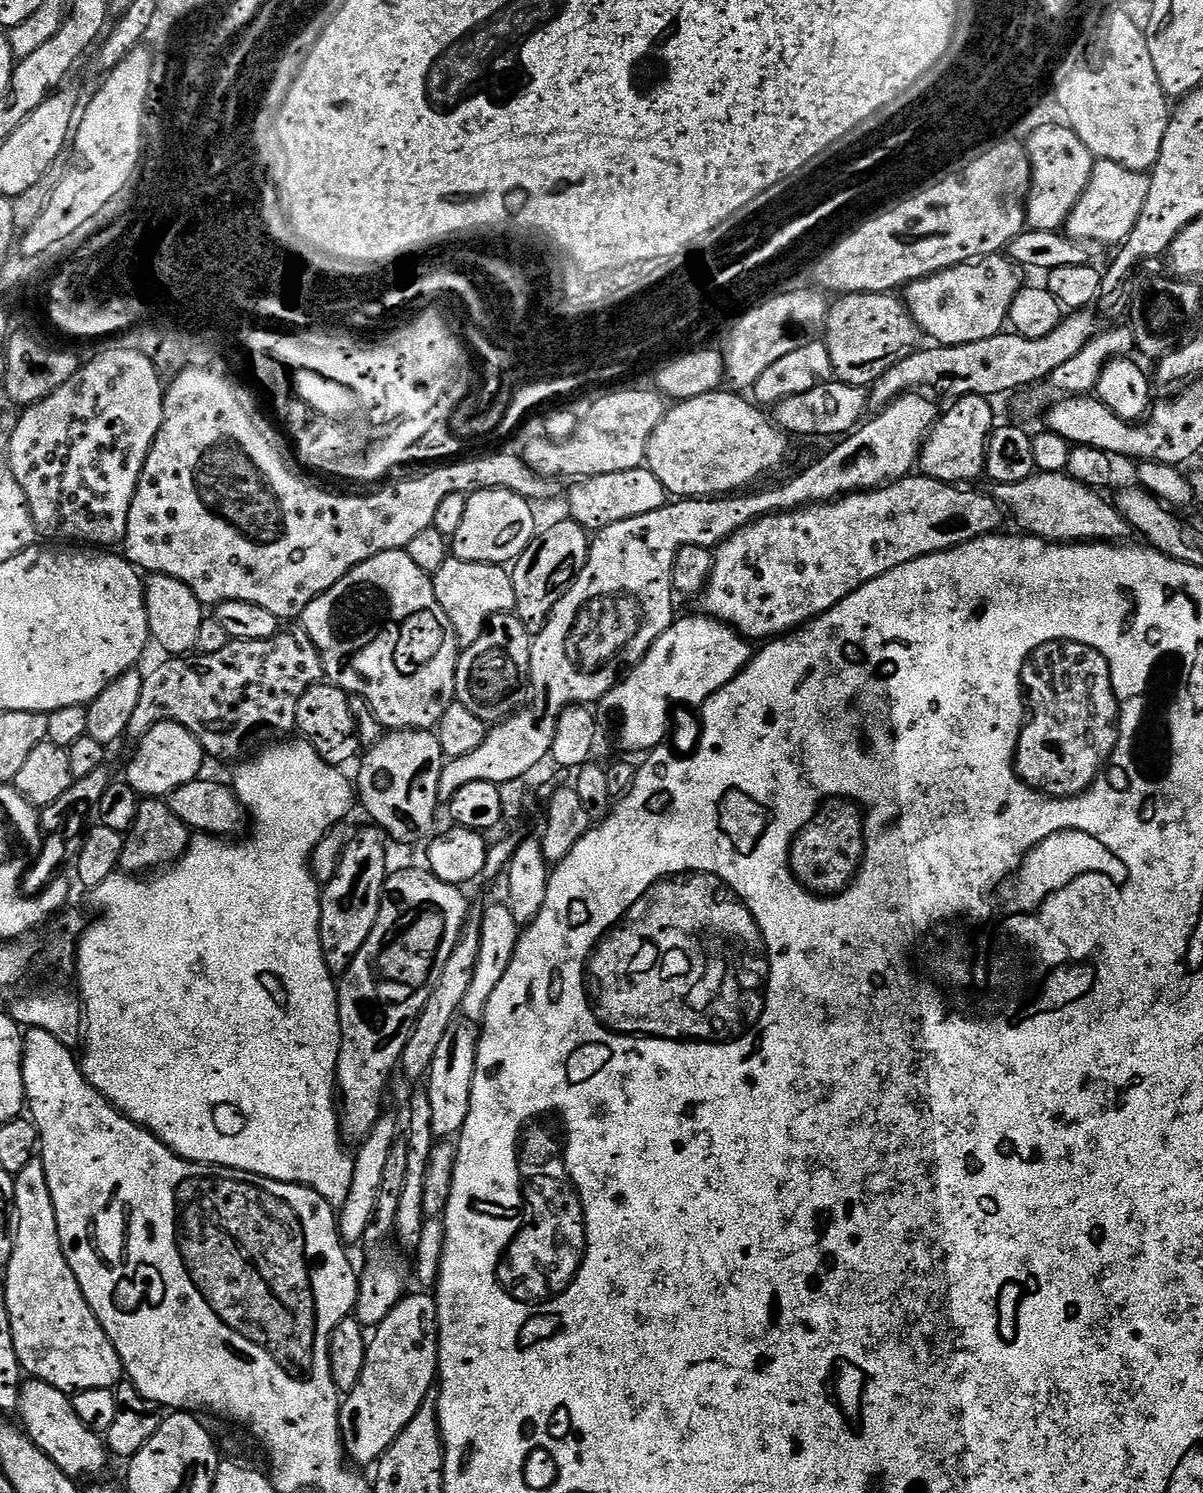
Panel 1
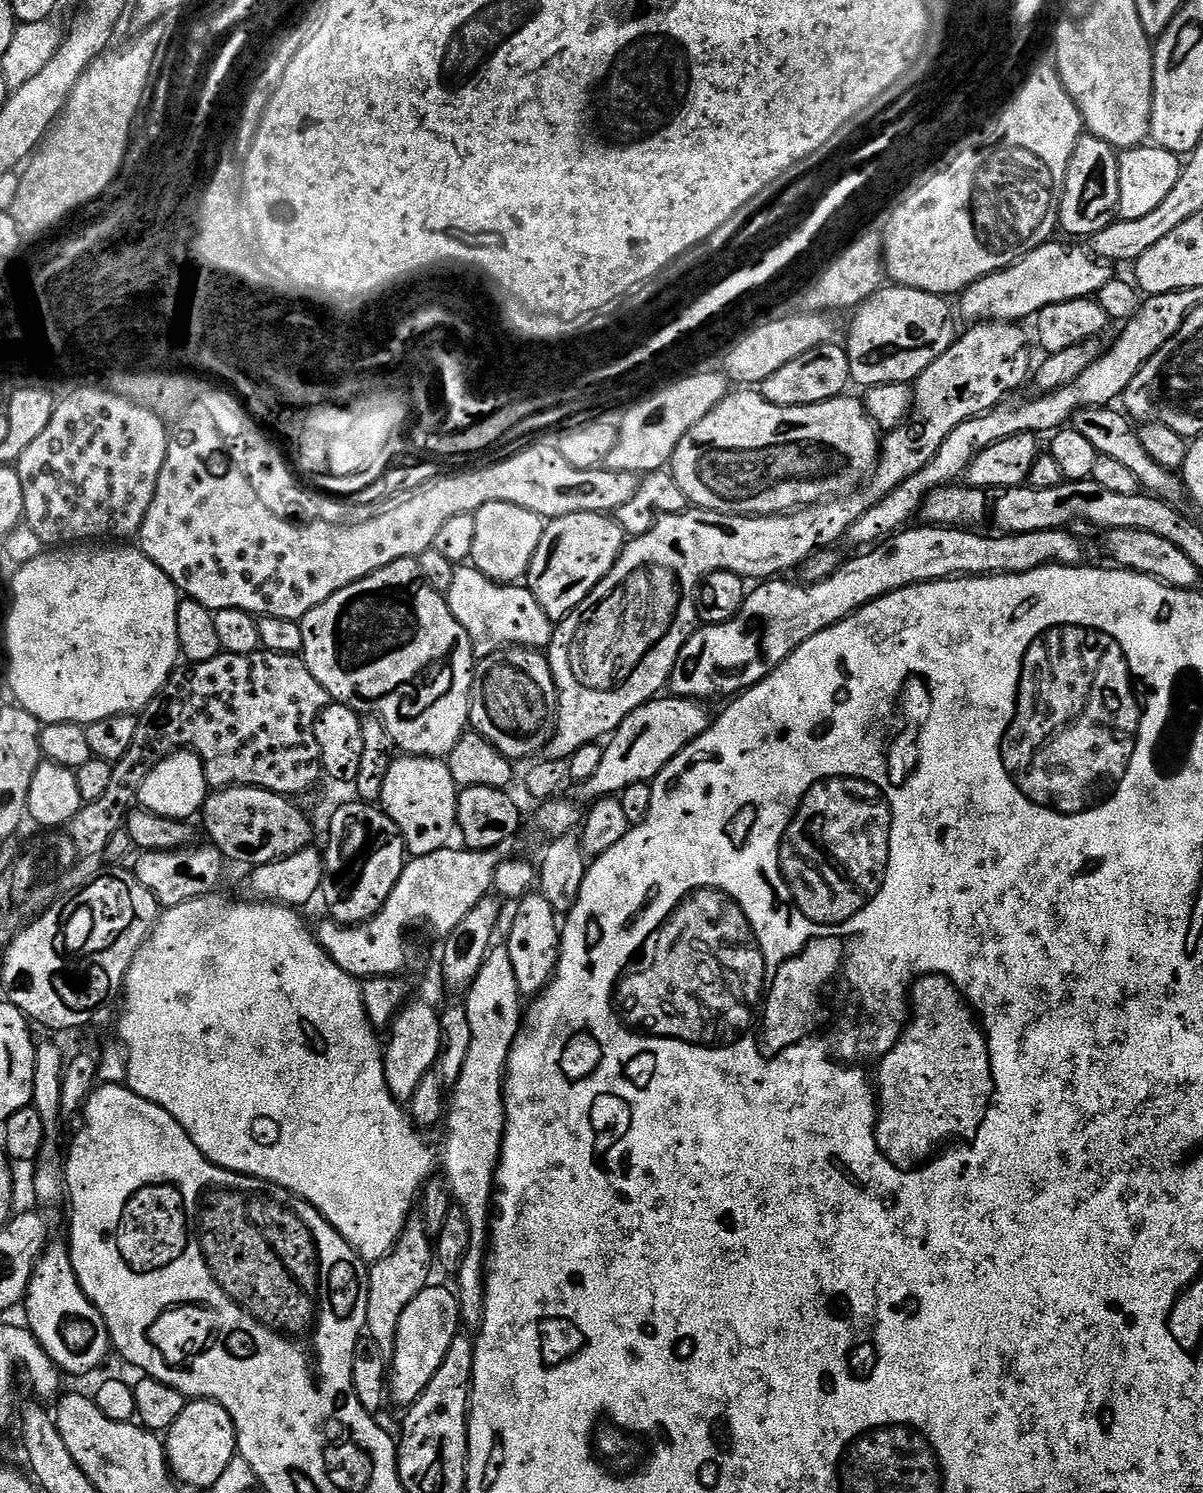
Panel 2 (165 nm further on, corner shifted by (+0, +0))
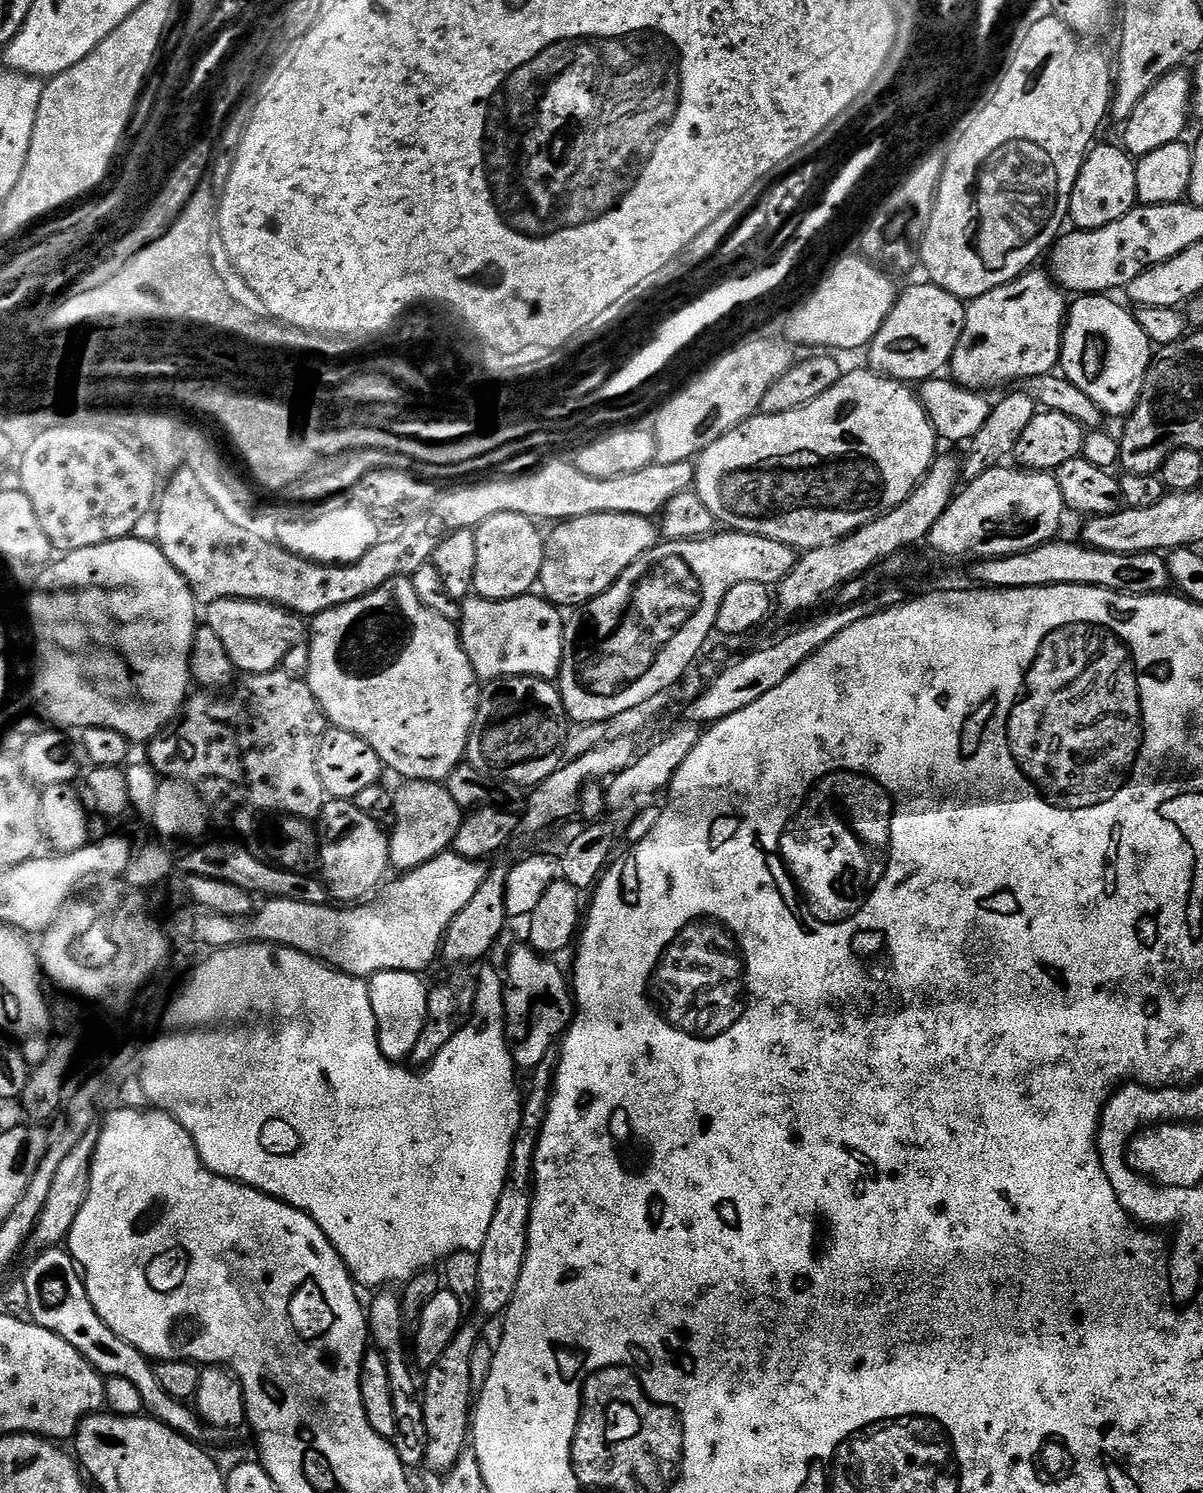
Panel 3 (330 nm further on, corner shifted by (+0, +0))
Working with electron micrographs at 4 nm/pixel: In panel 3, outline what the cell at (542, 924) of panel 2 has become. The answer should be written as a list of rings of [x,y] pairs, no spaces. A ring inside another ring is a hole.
[[[519,946],[506,965],[508,989],[504,993],[504,1018],[508,1025],[512,1059],[520,1070],[536,1069],[542,1058],[557,1047],[574,1019],[574,992],[569,977],[567,980],[563,970],[552,960],[555,959],[531,946]]]

